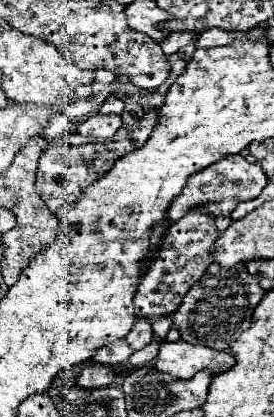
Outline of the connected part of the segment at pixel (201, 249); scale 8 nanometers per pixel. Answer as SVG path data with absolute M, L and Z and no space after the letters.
M188 212L182 220L174 222L170 226L170 236L166 236L166 248L162 248L162 256L150 264L146 276L142 278L138 292L134 296L134 308L136 308L136 318L144 320L158 320L164 316L172 316L190 286L202 278L210 262L214 262L212 252L214 244L218 240L218 232L214 226L214 218L200 214L200 212Z

